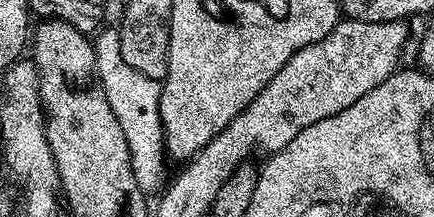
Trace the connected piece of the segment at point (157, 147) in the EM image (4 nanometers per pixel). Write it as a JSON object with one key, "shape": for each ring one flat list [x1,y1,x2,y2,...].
{"shape":[[102,26,96,32,92,44,97,77,101,80,101,87,111,105,111,113,115,113,115,121,119,121,119,126,127,137,127,149,131,149,135,181,139,181,142,191,152,193,157,186,162,186,161,178,165,175,165,163,167,164,165,134,159,117,161,83,151,77,143,77,139,69,131,69,131,65,123,61,123,53,119,50,119,30,116,26]]}

